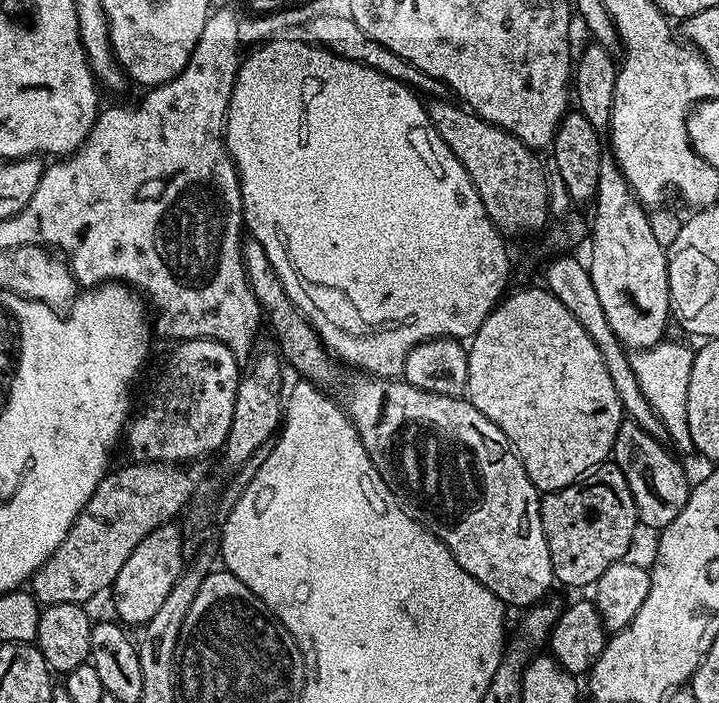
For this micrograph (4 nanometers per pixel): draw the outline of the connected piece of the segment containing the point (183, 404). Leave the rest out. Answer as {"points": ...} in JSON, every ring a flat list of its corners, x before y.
{"points":[[185,340,177,343,168,356,152,397,140,413,131,417,126,428,126,444,132,451,131,459,145,464,184,464,208,458,211,452,219,453,230,430,234,418,234,398,238,394,242,375,241,361,222,342,217,340]]}

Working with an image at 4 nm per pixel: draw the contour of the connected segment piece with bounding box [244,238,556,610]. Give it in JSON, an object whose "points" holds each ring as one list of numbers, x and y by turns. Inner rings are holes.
{"points":[[251,238,244,241,244,269,261,313,280,343,278,352,287,367,289,364,294,371,304,375,301,377,305,381,317,386,333,384,340,388,339,403,356,428,368,455,368,463,376,467,377,477,383,480,385,488,392,491,393,497,448,548,456,560,456,567,463,570,464,575,482,582,485,590,492,592,505,606,512,607,513,604,519,610,527,610,543,601,549,595,547,592,554,585,556,575,550,562,550,550,546,546,546,534,542,530,542,496,530,482,519,456,512,451,512,444,500,427,466,398,430,394,426,390,418,390,418,386,410,386,402,378,373,376,360,370,349,370,337,363,320,341,314,326,286,294,282,278,278,278,270,258,266,258,264,247],[424,420,436,420,436,424,430,425,424,432]]}

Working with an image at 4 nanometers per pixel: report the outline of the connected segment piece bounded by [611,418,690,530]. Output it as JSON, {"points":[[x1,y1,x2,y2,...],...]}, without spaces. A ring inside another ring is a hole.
{"points":[[626,418,618,426,611,454,611,459,620,467,622,474,626,474,639,523,657,530,665,528,674,522,674,518,678,518,678,514,682,514,682,506,686,506,690,491,690,479,679,464,680,460,667,448,668,453,660,443,657,437,646,434,642,426]]}

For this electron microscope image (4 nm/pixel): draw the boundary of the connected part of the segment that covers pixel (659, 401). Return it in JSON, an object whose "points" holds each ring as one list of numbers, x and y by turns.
{"points":[[663,340,654,347,633,350,628,357,631,369,634,370,635,377,638,379,638,386,642,389,642,394,658,414,659,420,663,422,665,435,667,439,672,440,675,446,673,449,679,455,695,453,690,433,689,406,687,405,694,356,693,349,690,350,678,342]]}

